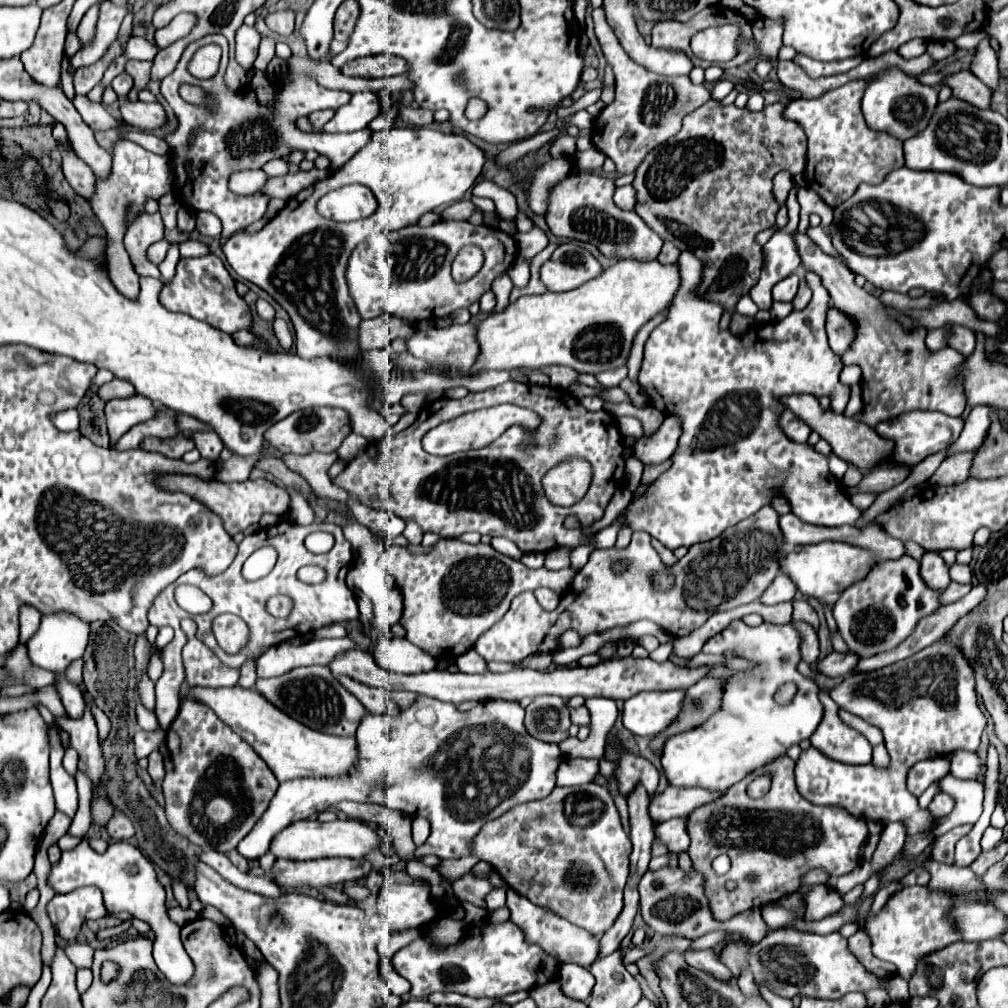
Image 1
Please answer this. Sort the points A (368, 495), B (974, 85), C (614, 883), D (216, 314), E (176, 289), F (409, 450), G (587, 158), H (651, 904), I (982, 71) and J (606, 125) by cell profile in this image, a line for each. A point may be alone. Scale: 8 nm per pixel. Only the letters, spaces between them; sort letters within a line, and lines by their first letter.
A F
B
C
D E
G
H
I
J

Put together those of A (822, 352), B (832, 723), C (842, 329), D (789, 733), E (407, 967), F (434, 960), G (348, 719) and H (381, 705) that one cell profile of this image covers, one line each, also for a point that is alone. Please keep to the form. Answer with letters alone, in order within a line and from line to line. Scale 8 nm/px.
A
B
C
D
E F
G
H

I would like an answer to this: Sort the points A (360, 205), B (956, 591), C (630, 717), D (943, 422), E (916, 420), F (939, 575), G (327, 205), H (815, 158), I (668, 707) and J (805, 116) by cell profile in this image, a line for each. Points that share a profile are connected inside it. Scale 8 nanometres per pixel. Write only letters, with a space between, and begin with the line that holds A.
A G
B
C I
D E
F
H J

